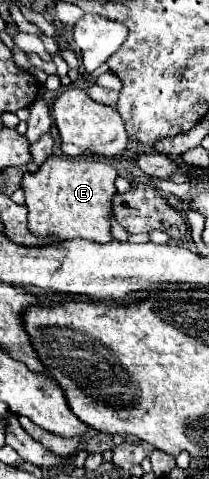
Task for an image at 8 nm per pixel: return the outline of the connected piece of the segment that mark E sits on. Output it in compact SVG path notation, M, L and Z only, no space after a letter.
M50 156L36 172L22 176L30 232L36 236L58 236L62 240L86 238L110 242L110 208L116 194L116 178L118 170L100 160Z

